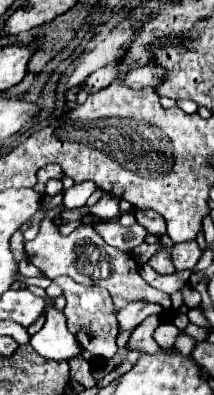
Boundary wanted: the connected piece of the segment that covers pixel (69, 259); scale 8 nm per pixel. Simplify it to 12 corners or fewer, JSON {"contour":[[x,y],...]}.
{"contour":[[43,219],[23,241],[49,279],[105,287],[117,309],[139,299],[171,307],[143,281],[133,255],[91,223],[61,235]]}

